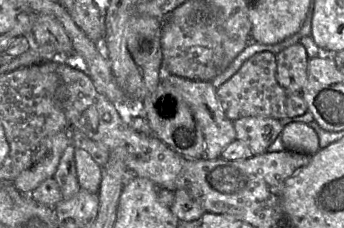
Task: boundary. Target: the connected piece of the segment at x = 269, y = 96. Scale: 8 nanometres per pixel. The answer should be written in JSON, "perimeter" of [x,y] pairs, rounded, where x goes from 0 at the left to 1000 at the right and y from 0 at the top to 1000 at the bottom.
{"perimeter":[[[759,228],[718,259],[701,298],[628,386],[634,443],[674,531],[709,513],[762,513],[817,526],[875,509],[895,487],[881,412],[846,408],[817,382],[802,338],[805,263],[785,228]]]}

